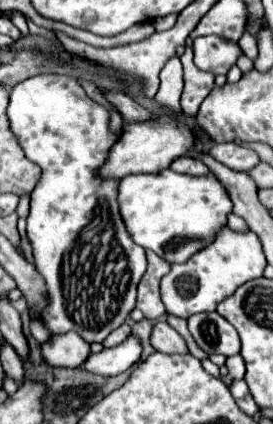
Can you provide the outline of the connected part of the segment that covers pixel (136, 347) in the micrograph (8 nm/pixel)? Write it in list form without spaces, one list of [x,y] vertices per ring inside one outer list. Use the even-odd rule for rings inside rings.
[[[130,335],[126,341],[112,349],[102,349],[100,353],[90,353],[86,363],[82,365],[84,371],[90,371],[94,375],[120,375],[126,369],[130,369],[140,359],[142,347],[134,335]]]

